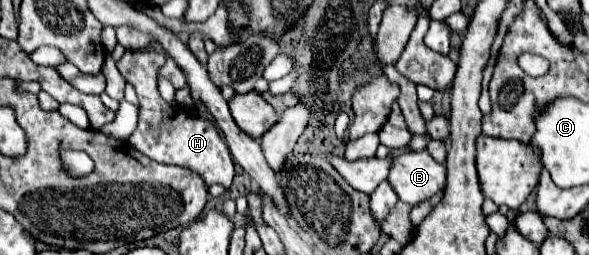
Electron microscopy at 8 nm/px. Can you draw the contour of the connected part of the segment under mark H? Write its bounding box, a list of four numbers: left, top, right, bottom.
[117,50,235,188]

